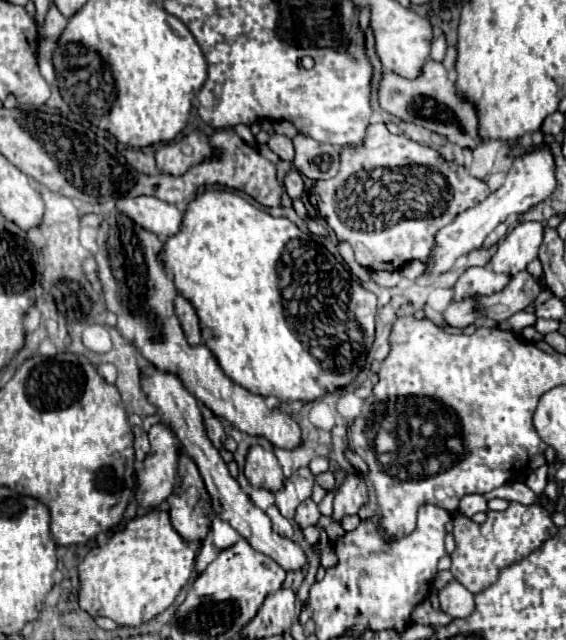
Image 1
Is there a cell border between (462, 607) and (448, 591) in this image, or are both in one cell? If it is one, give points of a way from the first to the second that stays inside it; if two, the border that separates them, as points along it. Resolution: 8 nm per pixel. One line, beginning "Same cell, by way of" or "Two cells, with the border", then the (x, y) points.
Same cell, by way of (459, 599)

